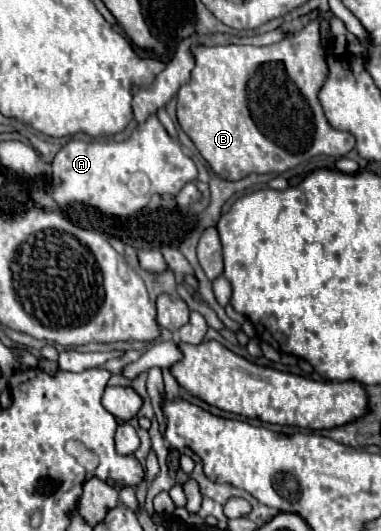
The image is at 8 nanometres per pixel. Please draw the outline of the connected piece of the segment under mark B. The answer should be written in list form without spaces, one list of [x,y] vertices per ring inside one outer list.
[[[310,21],[298,35],[274,45],[220,45],[196,47],[196,67],[186,85],[178,91],[178,123],[194,141],[212,171],[222,179],[238,181],[250,173],[282,173],[310,157],[330,155],[344,157],[354,149],[354,135],[334,129],[320,105],[318,93],[326,83],[328,65],[322,49],[318,21]]]

